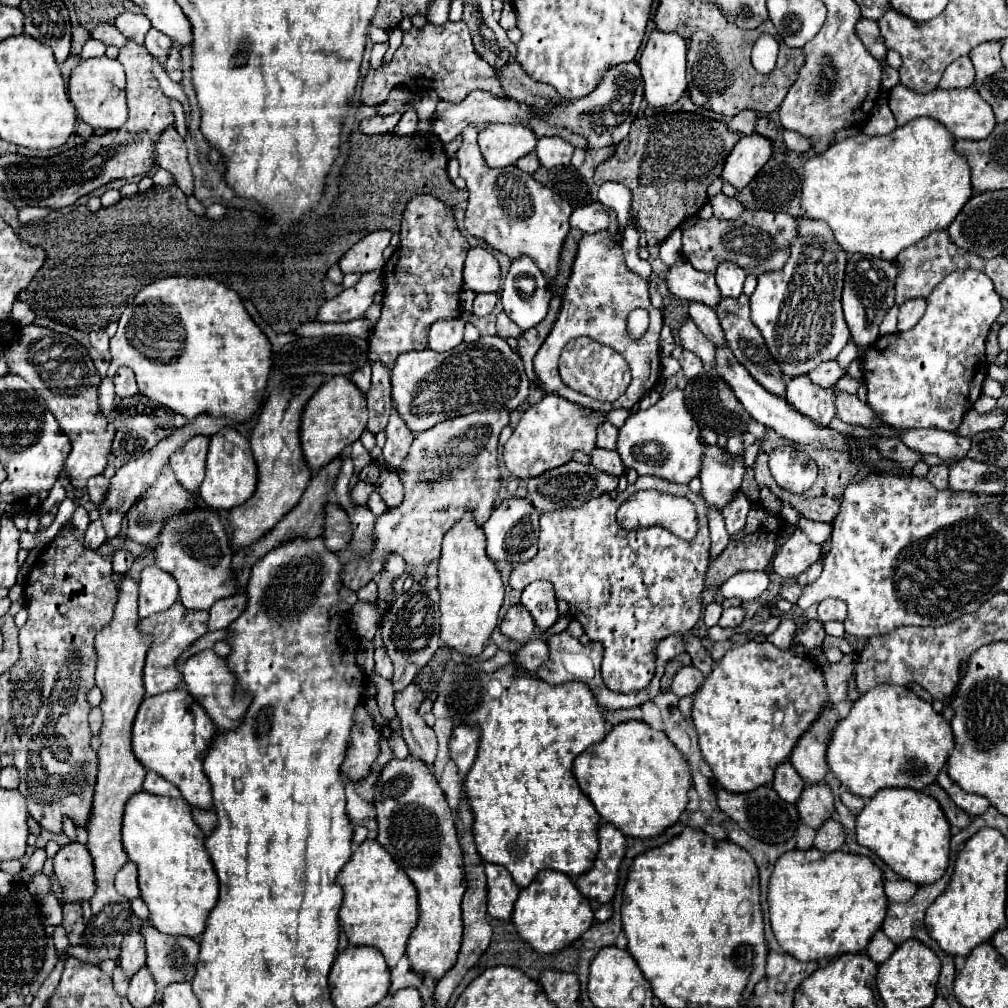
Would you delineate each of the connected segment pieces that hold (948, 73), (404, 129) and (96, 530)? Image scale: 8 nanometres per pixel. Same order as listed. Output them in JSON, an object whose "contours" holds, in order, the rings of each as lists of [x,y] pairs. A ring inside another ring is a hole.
{"contours":[[[[962,57],[950,63],[938,83],[940,89],[964,89],[972,85],[974,85],[974,67],[970,63],[970,57]]],[[[408,109],[408,111],[402,115],[400,123],[394,127],[394,133],[396,133],[396,135],[412,135],[412,133],[416,131],[416,125],[418,125],[416,111],[414,111],[414,109]]],[[[92,521],[88,525],[88,529],[86,529],[86,541],[84,543],[90,549],[98,549],[98,547],[102,547],[106,543],[106,533],[104,533],[104,527],[102,527],[100,521]]]]}

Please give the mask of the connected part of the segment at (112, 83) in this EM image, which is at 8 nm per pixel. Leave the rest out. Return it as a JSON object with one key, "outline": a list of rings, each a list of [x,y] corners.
{"outline":[[[104,55],[104,57],[80,61],[72,69],[70,81],[68,81],[68,97],[84,123],[88,123],[94,129],[102,127],[102,129],[110,131],[110,129],[122,127],[122,123],[127,121],[128,107],[124,87],[126,87],[124,67],[118,61],[108,59]]]}

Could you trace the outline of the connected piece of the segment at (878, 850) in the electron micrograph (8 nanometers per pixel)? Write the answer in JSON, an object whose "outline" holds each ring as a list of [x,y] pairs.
{"outline":[[[882,789],[856,819],[858,843],[872,849],[900,877],[916,885],[928,885],[946,873],[952,837],[950,823],[930,795],[916,789]]]}

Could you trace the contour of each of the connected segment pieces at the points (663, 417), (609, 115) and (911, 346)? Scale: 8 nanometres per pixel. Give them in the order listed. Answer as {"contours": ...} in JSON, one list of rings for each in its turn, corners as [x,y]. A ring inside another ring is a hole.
{"contours":[[[[674,389],[660,397],[656,405],[652,405],[646,411],[636,411],[628,417],[624,427],[618,435],[618,453],[628,469],[634,469],[638,475],[654,475],[670,483],[684,483],[688,485],[694,477],[700,475],[702,469],[702,457],[704,457],[704,443],[700,439],[700,427],[688,413],[684,405],[684,393],[680,389]]],[[[630,61],[606,71],[602,83],[590,95],[586,95],[586,99],[566,101],[564,105],[554,107],[554,111],[540,115],[542,119],[550,119],[552,123],[566,123],[568,127],[574,127],[574,131],[582,131],[582,135],[590,139],[590,149],[600,149],[606,145],[618,145],[628,135],[628,129],[636,119],[642,101],[644,83],[640,67],[636,61]]],[[[958,269],[934,287],[930,297],[926,299],[926,305],[926,313],[912,329],[878,337],[864,353],[862,373],[868,389],[868,403],[890,427],[924,427],[954,433],[960,427],[962,417],[982,395],[982,383],[988,375],[984,343],[992,323],[1002,311],[1002,303],[988,275],[974,269]]]]}

